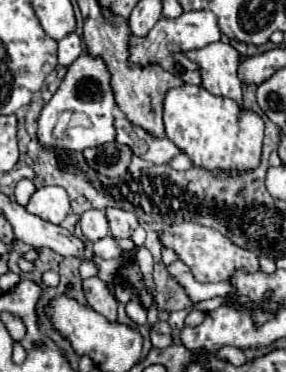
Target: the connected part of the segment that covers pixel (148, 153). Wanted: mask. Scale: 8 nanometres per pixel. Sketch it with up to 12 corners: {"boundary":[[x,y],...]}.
{"boundary":[[115,117],[117,143],[137,157],[161,165],[179,155],[165,135],[155,137]]}

